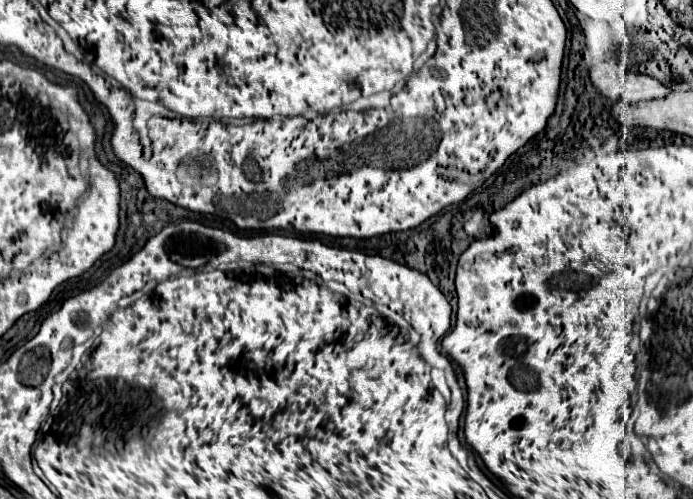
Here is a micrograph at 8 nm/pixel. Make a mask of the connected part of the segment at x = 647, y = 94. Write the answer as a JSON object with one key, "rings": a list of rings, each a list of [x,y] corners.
{"rings":[[[604,62],[592,66],[590,78],[606,98],[626,100],[630,104],[636,104],[640,100],[654,100],[672,92],[672,88],[660,84],[650,76],[624,70],[618,62]]]}

